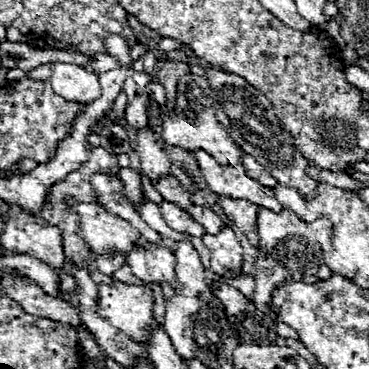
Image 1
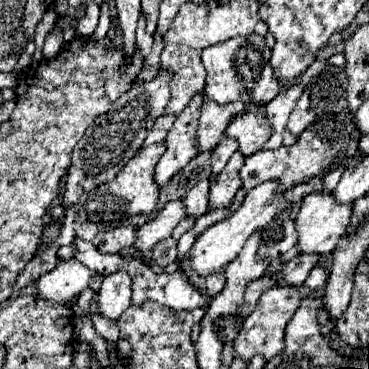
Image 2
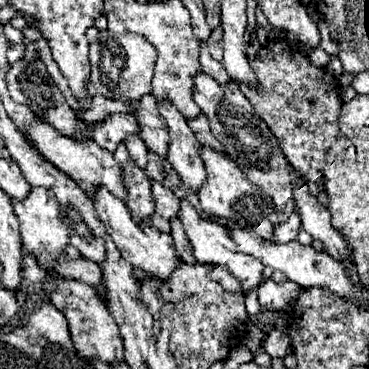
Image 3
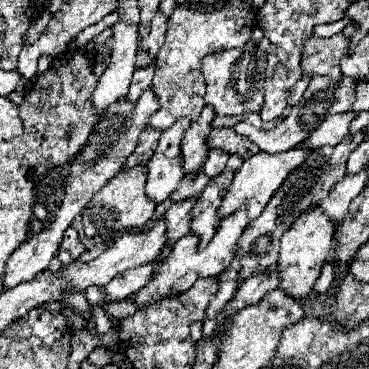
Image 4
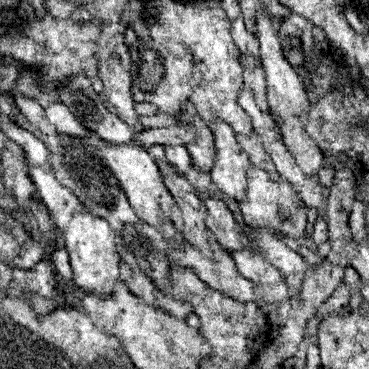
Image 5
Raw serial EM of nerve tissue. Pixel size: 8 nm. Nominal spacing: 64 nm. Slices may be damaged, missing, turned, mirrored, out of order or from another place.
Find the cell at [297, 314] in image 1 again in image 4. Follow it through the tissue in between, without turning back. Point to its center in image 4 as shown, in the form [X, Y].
[287, 20]

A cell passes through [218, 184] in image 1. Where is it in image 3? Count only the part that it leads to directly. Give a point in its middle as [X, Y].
[184, 156]

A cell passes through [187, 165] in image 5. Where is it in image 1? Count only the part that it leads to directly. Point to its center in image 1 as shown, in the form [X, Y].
[211, 222]

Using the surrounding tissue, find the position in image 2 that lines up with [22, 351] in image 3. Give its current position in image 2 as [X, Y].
[327, 362]

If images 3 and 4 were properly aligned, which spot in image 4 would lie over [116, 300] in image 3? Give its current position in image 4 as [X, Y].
[235, 308]

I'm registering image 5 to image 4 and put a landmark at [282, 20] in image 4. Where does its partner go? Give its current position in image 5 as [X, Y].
[112, 9]

